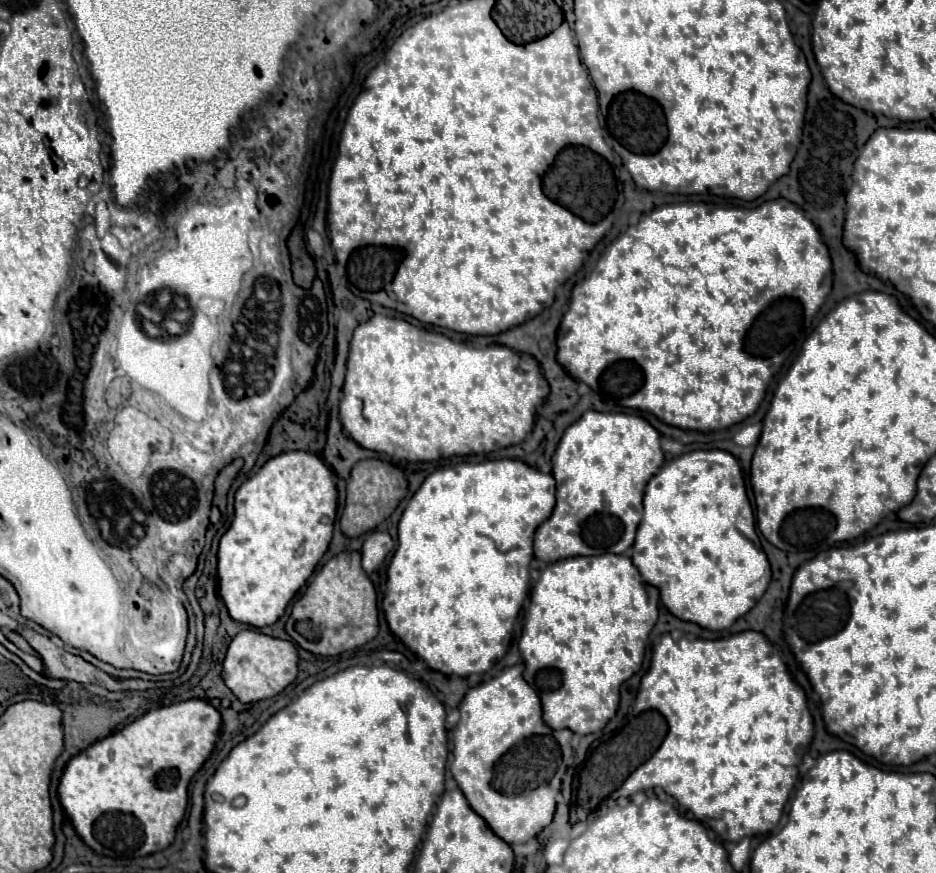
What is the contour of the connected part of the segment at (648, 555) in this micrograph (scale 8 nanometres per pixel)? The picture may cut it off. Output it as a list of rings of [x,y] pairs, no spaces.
[[[712,449],[712,451],[690,451],[686,455],[680,455],[676,459],[672,459],[670,463],[666,463],[650,481],[648,481],[648,487],[646,487],[646,493],[644,493],[644,517],[640,521],[640,527],[638,527],[638,533],[636,533],[636,541],[634,541],[634,547],[632,547],[632,561],[634,565],[640,569],[642,577],[656,585],[660,589],[660,599],[662,603],[668,607],[668,611],[684,621],[692,621],[692,623],[698,623],[706,629],[712,629],[712,631],[720,631],[720,629],[728,629],[738,617],[742,617],[744,613],[748,613],[754,603],[764,595],[770,579],[772,579],[772,571],[770,571],[770,563],[768,563],[768,557],[760,545],[760,537],[756,533],[756,523],[754,523],[754,511],[752,511],[752,505],[748,501],[748,495],[746,495],[746,483],[744,483],[744,477],[742,477],[742,471],[740,471],[740,463],[738,459],[728,453],[728,451],[720,451],[720,449]]]

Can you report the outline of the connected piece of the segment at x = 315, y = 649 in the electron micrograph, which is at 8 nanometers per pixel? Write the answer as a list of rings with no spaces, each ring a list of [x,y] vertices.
[[[346,551],[332,557],[310,581],[306,593],[294,603],[286,623],[290,639],[316,655],[338,655],[372,641],[378,635],[378,597],[376,589],[362,569],[360,551]]]

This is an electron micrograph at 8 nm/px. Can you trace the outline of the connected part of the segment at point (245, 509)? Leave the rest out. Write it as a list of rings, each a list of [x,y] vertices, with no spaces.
[[[286,451],[268,459],[262,469],[240,485],[234,497],[234,521],[218,547],[218,591],[232,619],[252,627],[276,623],[292,597],[305,586],[326,553],[336,519],[336,483],[332,469],[306,451]]]

